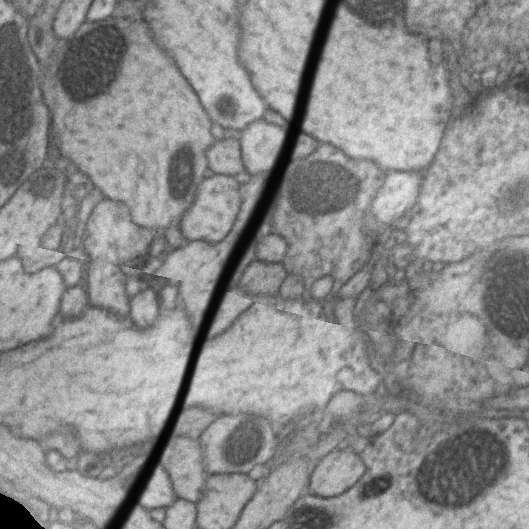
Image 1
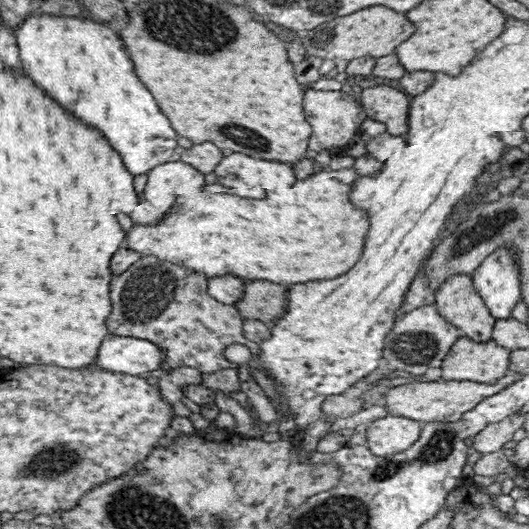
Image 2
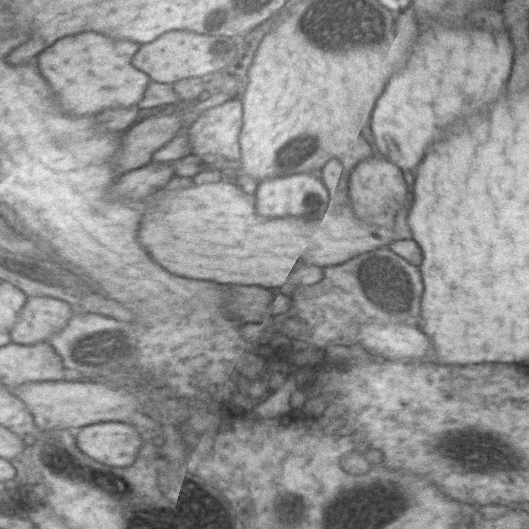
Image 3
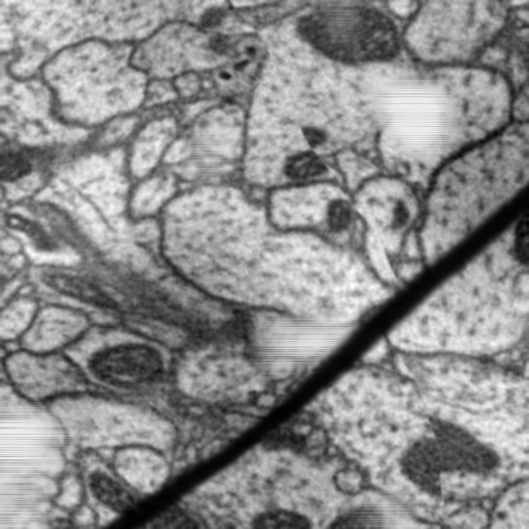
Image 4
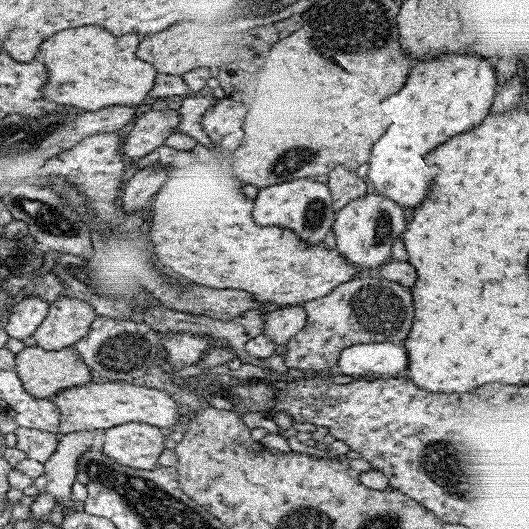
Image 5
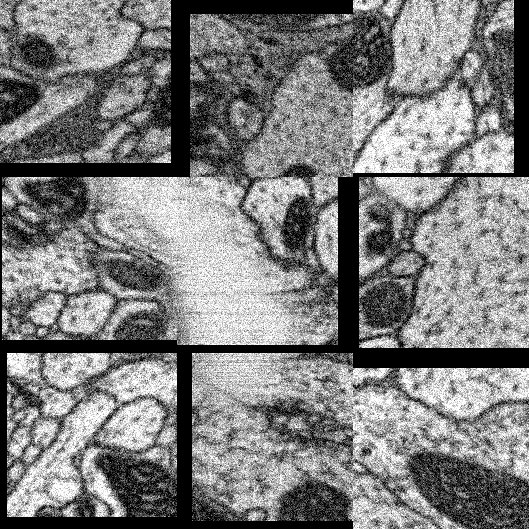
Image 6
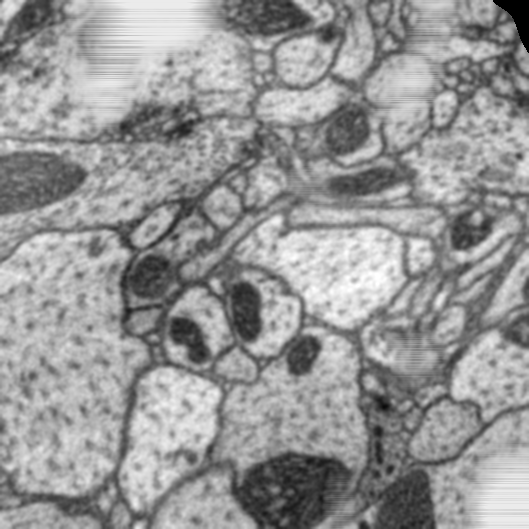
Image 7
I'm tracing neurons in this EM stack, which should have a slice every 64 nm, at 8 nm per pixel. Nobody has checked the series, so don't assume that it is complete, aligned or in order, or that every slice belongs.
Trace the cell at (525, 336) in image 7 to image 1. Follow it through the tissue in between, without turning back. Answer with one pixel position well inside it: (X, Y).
(11, 306)

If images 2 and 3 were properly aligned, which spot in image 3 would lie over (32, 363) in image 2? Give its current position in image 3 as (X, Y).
(504, 362)

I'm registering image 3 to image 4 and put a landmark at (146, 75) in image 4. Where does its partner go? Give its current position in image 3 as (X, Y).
(148, 77)

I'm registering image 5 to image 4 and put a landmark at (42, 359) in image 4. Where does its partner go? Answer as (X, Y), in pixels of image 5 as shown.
(51, 352)

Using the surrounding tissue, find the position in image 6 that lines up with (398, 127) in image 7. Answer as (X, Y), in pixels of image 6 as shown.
(98, 318)

